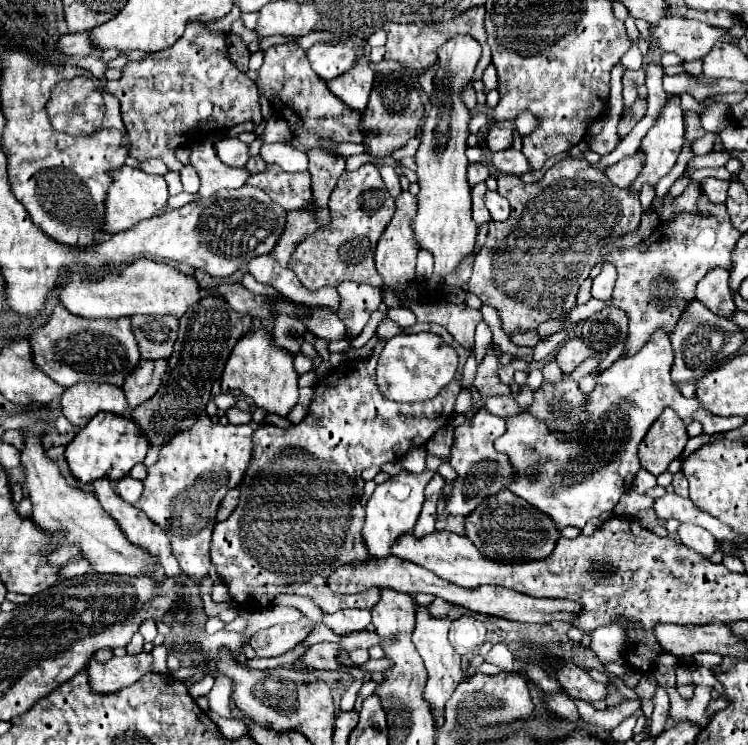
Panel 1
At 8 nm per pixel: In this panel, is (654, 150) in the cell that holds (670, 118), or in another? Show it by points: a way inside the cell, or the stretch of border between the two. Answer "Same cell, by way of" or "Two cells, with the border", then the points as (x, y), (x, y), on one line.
Same cell, by way of (662, 134)

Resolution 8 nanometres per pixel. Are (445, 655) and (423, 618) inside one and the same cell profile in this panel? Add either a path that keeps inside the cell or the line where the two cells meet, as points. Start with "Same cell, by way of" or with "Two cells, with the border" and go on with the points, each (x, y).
Same cell, by way of (433, 637)

